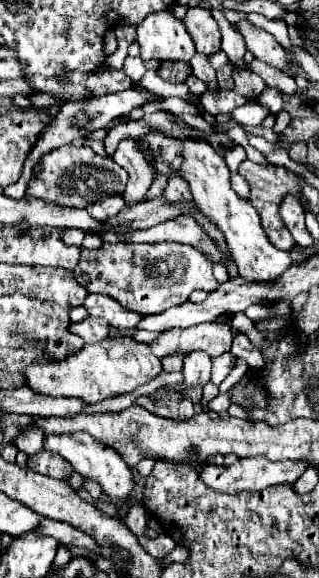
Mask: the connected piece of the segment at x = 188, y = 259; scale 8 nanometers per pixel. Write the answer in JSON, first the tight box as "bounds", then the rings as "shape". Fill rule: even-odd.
{"bounds":[74,242,218,314],"shape":[[[158,242],[158,244],[102,244],[98,250],[82,248],[80,262],[74,270],[76,280],[88,290],[96,294],[108,294],[118,300],[124,308],[154,314],[154,310],[166,310],[170,304],[176,304],[178,288],[218,288],[218,282],[212,274],[212,260],[208,260],[200,250],[176,244],[176,242]]]}

